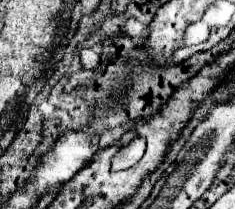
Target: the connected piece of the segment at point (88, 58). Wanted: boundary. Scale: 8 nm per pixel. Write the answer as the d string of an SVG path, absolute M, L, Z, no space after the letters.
M82 49L80 51L80 61L84 69L96 69L100 63L100 55L96 49Z

